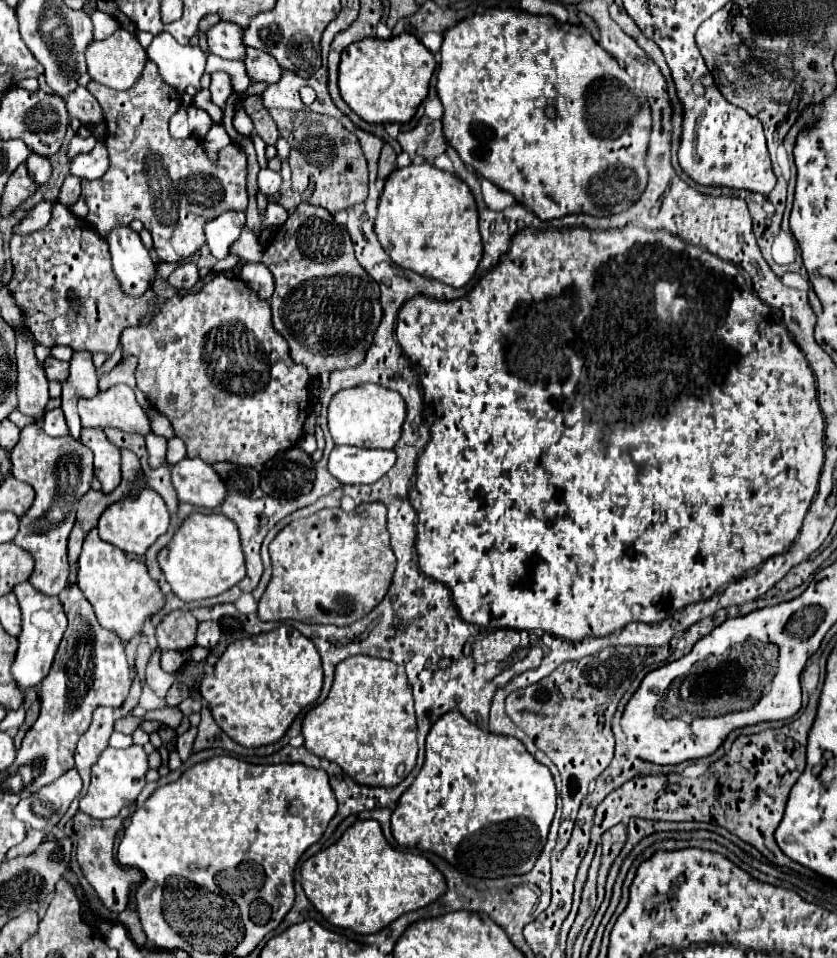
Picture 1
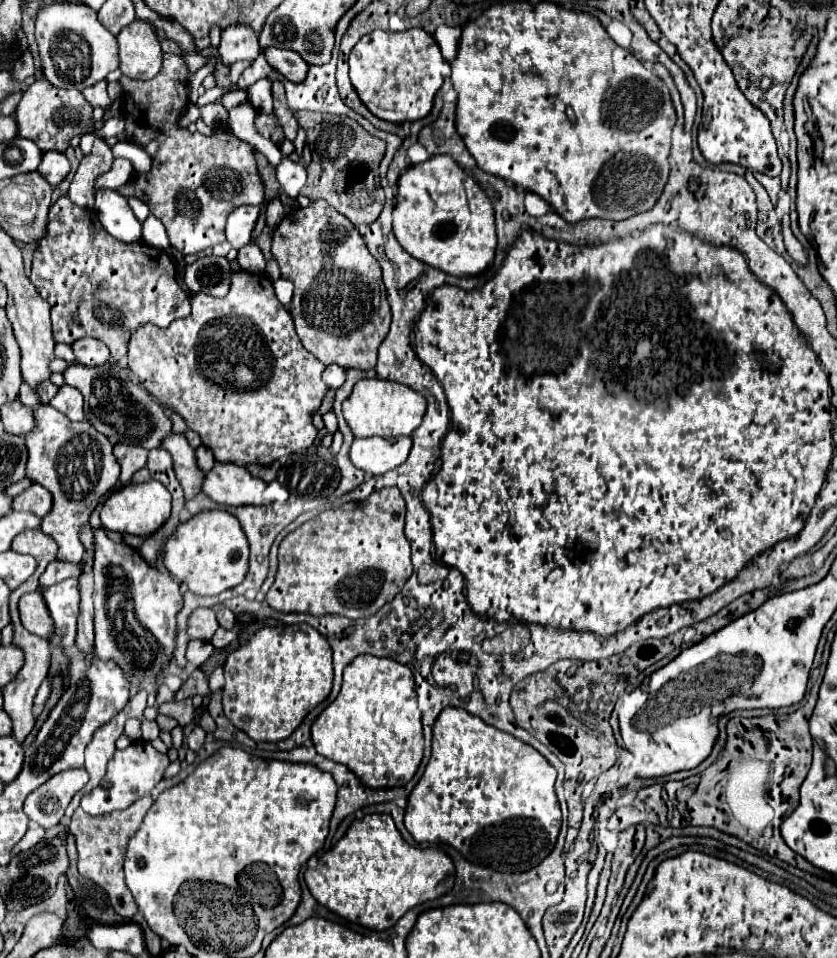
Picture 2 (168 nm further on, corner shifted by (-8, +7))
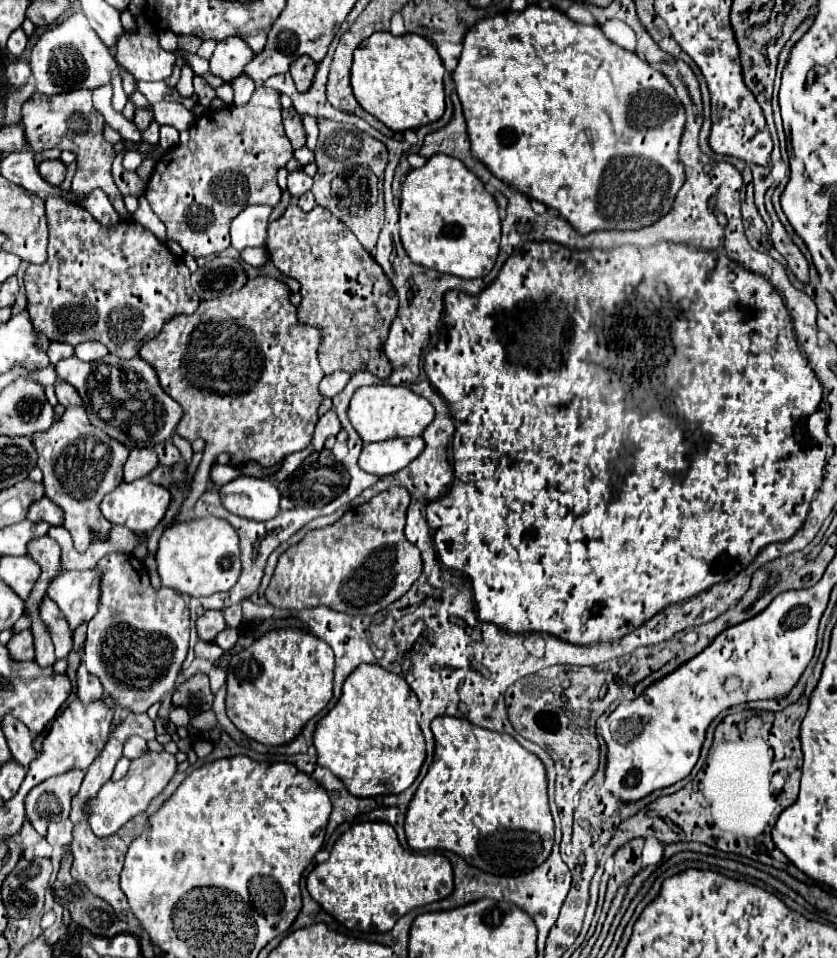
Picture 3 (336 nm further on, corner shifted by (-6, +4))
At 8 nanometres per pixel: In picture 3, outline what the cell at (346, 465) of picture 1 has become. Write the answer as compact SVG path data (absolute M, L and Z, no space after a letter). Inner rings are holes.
M396 438L364 444L358 466L374 476L386 476L408 466L424 450L422 438Z

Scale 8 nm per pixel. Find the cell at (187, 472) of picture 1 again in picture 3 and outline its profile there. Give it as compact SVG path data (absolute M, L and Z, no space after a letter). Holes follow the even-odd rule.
M242 474L220 486L218 492L222 506L232 514L252 520L270 520L278 514L280 492L268 480Z

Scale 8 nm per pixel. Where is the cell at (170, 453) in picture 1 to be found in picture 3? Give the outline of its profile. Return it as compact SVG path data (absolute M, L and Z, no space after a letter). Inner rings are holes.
M212 464L212 470L210 470L210 480L214 482L214 486L222 486L224 482L230 482L232 478L236 478L236 474L240 474L240 470L238 470L238 468L234 468L234 466Z

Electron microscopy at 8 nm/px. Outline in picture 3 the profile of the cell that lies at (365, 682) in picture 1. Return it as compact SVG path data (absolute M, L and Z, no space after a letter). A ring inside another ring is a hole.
M360 664L346 678L336 706L316 726L314 746L320 766L330 768L358 798L404 792L426 758L416 712L418 698L402 676L376 664Z

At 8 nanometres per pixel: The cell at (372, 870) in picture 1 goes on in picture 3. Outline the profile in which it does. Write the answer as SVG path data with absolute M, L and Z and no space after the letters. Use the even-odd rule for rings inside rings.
M360 822L346 830L334 844L330 858L316 864L306 878L306 888L310 896L338 922L346 924L350 930L358 932L388 932L398 918L408 914L412 908L438 902L452 894L452 864L440 854L414 854L400 846L394 828L388 822Z

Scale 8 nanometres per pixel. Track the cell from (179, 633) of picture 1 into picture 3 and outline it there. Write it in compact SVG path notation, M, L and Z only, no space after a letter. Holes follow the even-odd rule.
M208 610L196 620L198 638L204 642L214 642L216 634L222 632L224 628L226 628L226 622L224 622L224 616L220 610Z

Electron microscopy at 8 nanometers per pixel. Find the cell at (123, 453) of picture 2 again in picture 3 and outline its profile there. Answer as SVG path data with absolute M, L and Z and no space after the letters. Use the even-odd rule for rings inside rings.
M134 448L124 464L124 482L132 482L138 480L146 474L150 474L154 468L158 466L158 458L154 450L148 448Z

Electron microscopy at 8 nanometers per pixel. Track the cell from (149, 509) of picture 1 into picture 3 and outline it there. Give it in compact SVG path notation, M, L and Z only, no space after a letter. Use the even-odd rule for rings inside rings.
M144 476L130 484L122 482L114 492L106 494L102 500L102 514L114 526L116 524L126 526L132 532L152 532L156 528L156 524L164 518L168 504L170 504L170 492L160 484L154 484L148 476Z

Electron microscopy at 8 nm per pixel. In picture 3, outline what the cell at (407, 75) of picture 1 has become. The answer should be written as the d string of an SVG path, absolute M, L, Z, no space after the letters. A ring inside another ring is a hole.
M376 32L354 50L354 62L352 62L354 96L366 112L370 112L374 118L378 118L382 124L386 124L394 132L404 132L408 128L416 130L424 124L436 122L444 114L442 76L444 76L444 66L436 48L418 34L392 36L390 32Z

